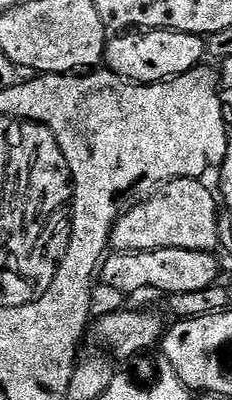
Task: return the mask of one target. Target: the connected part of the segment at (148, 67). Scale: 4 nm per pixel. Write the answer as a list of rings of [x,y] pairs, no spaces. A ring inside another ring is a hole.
[[[151,29],[148,31],[125,31],[108,42],[105,47],[104,64],[108,72],[117,73],[123,80],[139,85],[153,85],[157,81],[167,81],[187,71],[196,69],[207,57],[207,41],[200,33],[180,33],[170,29]]]

